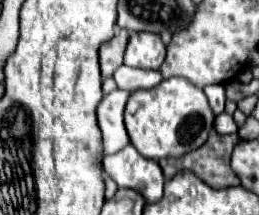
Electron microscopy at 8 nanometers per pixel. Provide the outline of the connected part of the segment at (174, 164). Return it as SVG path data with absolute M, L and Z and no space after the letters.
M213 132L199 150L193 150L191 154L183 154L179 158L163 158L159 166L167 180L171 180L177 172L191 170L197 178L201 178L203 182L207 182L207 186L215 190L239 186L241 180L229 166L231 152L237 142L239 142L237 134L221 136Z

